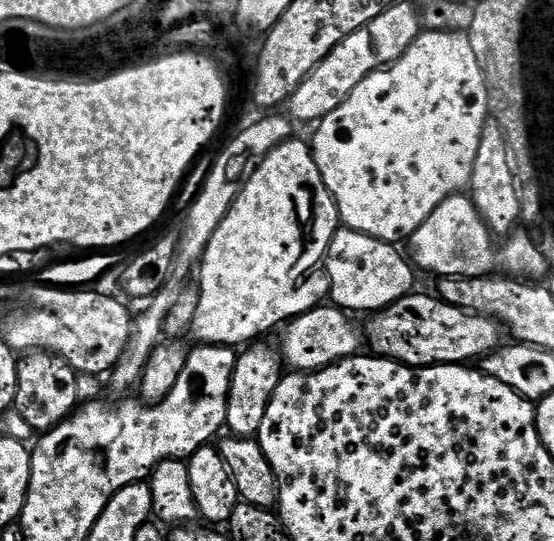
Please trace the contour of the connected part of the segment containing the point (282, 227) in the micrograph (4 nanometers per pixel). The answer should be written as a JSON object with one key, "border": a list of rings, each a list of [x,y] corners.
{"border":[[[289,140],[283,142],[278,148],[274,148],[270,153],[265,156],[265,158],[256,163],[256,171],[251,174],[247,180],[244,181],[244,186],[240,190],[239,196],[234,200],[234,204],[230,208],[230,212],[228,215],[222,220],[222,224],[218,224],[218,228],[214,232],[214,236],[210,236],[210,244],[206,248],[206,252],[204,253],[204,257],[200,259],[198,263],[198,271],[200,270],[200,279],[198,279],[198,285],[200,288],[200,299],[198,300],[198,313],[194,316],[194,324],[192,325],[190,334],[191,337],[196,337],[195,340],[200,344],[207,344],[209,346],[230,346],[233,348],[243,347],[245,344],[255,343],[257,340],[263,339],[260,338],[263,334],[268,334],[271,332],[275,326],[283,327],[285,324],[292,321],[294,318],[300,317],[300,315],[305,314],[306,312],[310,312],[311,310],[315,310],[317,306],[321,305],[329,297],[330,291],[332,289],[332,285],[330,284],[330,280],[326,276],[320,276],[320,278],[308,278],[312,273],[316,270],[316,265],[323,263],[325,259],[328,257],[328,249],[330,248],[330,240],[334,240],[334,236],[336,235],[336,231],[341,229],[342,223],[340,221],[340,213],[338,212],[338,208],[336,207],[336,201],[334,200],[334,196],[330,196],[330,188],[326,188],[326,184],[322,180],[322,172],[318,172],[318,164],[314,160],[314,156],[312,155],[312,147],[309,145],[307,141],[304,142],[296,142],[297,140]]]}

